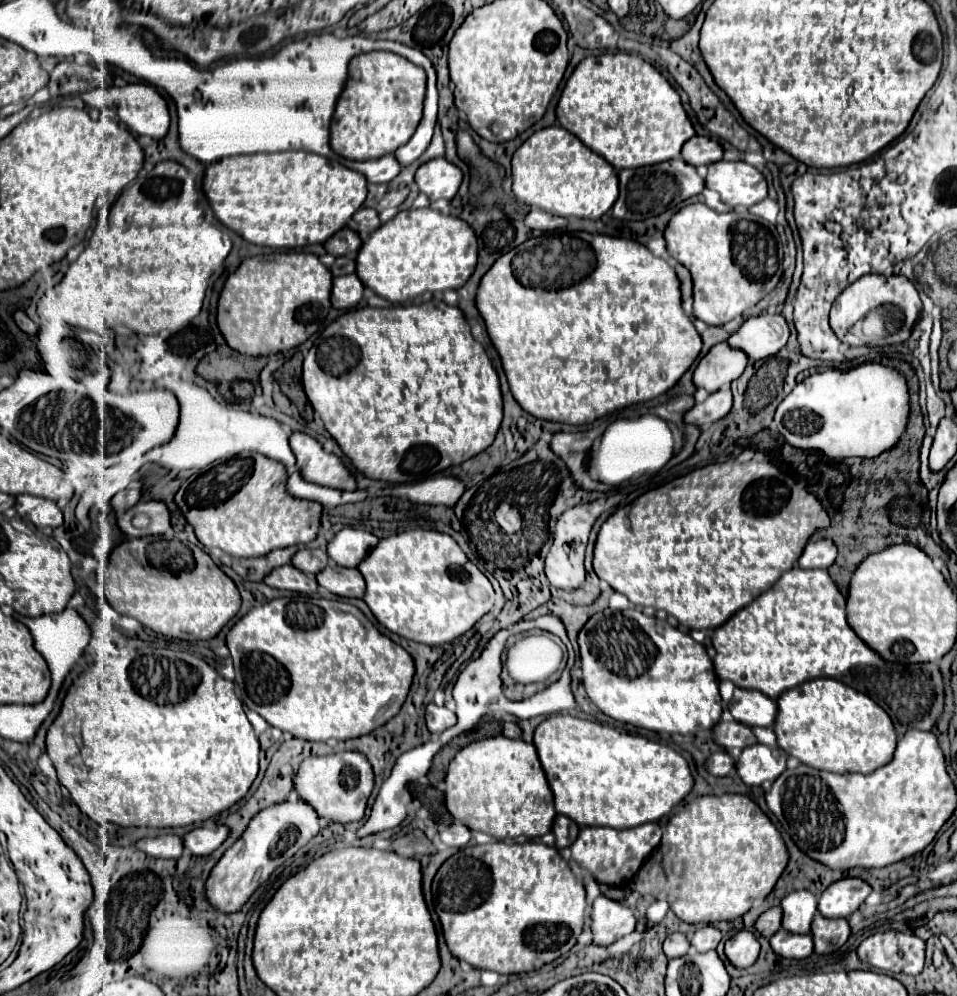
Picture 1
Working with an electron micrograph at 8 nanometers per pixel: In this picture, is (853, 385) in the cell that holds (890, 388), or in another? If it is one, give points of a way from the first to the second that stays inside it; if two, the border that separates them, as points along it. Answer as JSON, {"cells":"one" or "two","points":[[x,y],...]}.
{"cells":"one","points":[[871,388]]}

